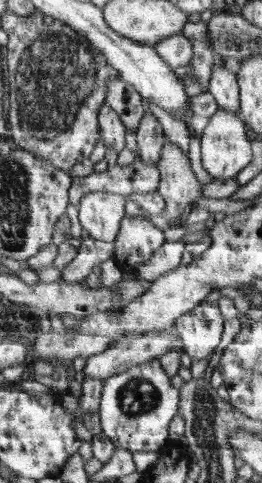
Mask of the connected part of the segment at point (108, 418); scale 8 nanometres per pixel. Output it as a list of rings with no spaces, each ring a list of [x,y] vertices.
[[[161,359],[104,378],[106,385],[99,416],[103,433],[116,448],[159,454],[171,444],[170,425],[178,416],[182,401],[181,384],[172,379],[162,367]]]

